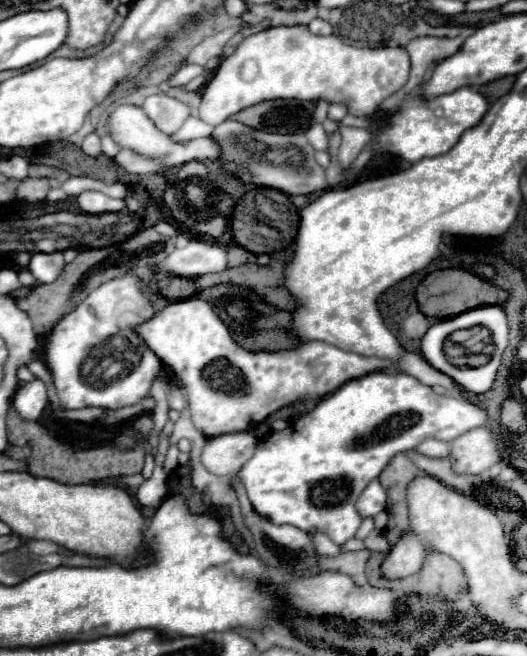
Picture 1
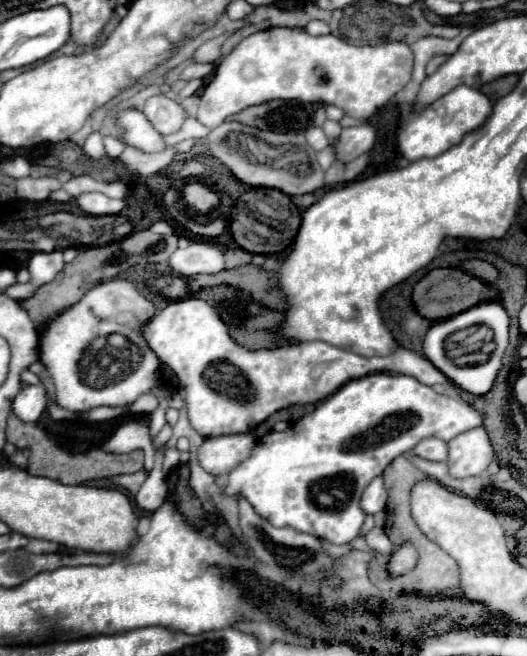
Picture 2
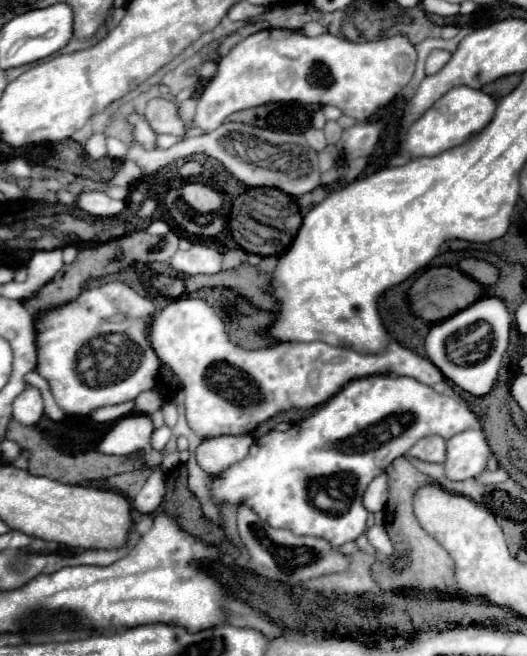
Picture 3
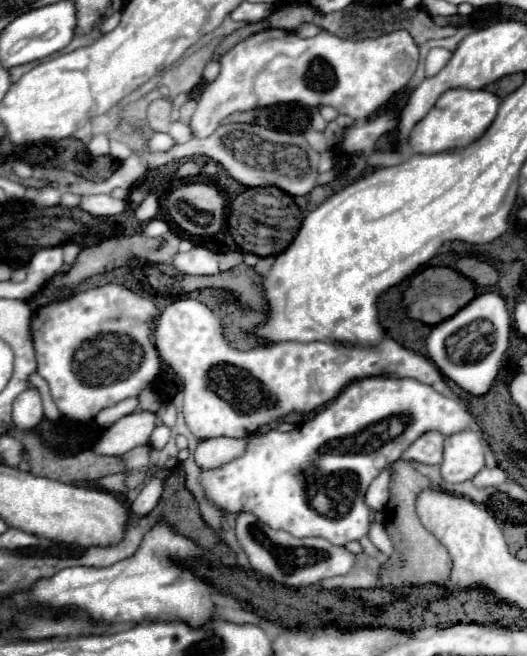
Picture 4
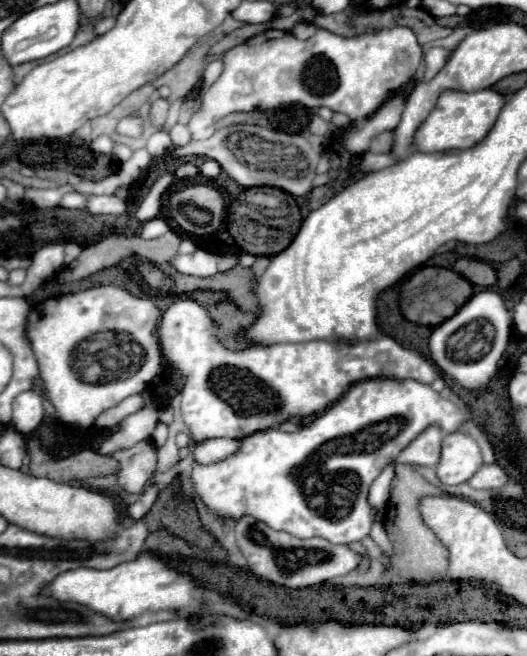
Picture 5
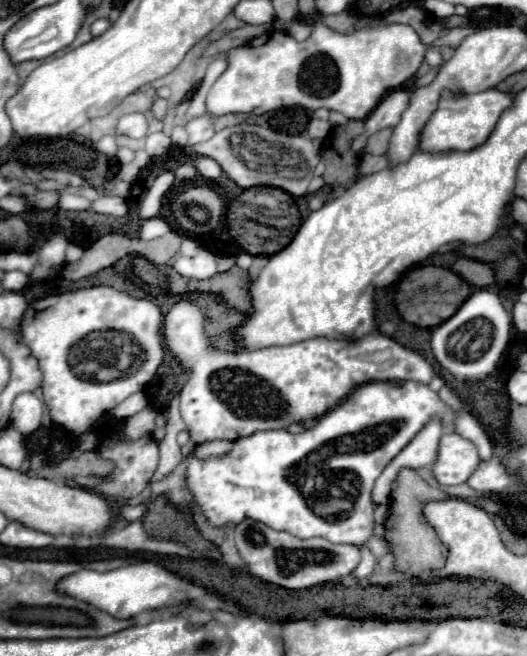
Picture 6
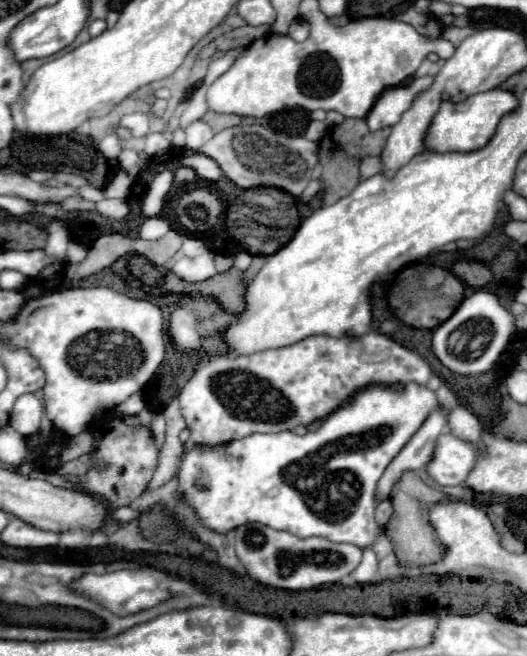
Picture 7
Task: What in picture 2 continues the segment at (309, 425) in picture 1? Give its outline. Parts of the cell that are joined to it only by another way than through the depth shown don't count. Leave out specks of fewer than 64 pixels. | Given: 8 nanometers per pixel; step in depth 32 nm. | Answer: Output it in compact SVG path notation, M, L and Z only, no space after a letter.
M388 372L368 374L364 378L350 380L334 396L318 402L314 412L296 422L296 428L270 432L260 438L252 456L228 474L224 490L230 496L244 494L252 508L270 524L292 526L298 532L308 532L334 544L348 544L358 536L364 524L366 514L358 506L364 488L372 478L380 476L396 456L410 452L424 438L436 436L448 442L466 430L482 426L482 422L484 414L466 400L436 394L430 386L420 384L412 376Z

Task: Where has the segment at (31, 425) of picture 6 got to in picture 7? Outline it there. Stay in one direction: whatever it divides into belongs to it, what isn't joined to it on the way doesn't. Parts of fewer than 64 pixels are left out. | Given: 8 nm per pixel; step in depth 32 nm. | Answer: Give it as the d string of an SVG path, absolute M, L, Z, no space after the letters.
M22 394L12 410L10 426L18 430L22 436L32 436L40 428L40 420L44 416L44 406L34 394Z

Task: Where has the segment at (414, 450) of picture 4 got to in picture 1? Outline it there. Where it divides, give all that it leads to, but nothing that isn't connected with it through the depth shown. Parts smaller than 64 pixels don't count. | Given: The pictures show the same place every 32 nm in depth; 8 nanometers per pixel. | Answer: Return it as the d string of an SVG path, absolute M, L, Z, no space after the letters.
M424 440L422 444L418 444L416 450L420 454L432 456L432 458L442 458L442 456L448 456L448 452L450 452L448 442L442 442L442 440Z

